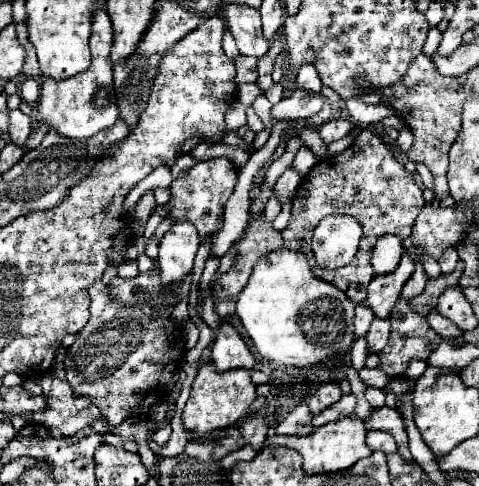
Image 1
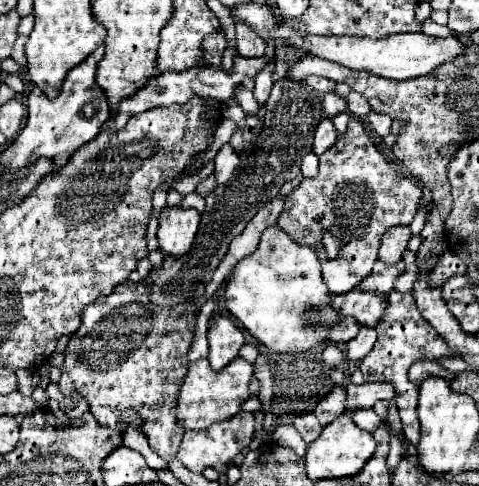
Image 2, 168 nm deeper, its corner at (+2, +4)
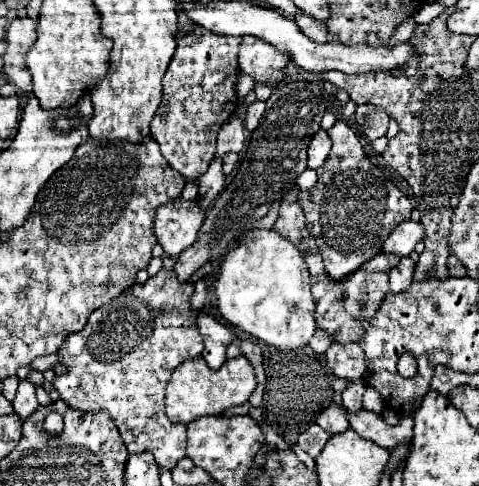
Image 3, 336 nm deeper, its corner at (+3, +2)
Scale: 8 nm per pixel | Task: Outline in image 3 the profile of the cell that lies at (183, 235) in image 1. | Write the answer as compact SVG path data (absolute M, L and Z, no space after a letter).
M175 198L171 204L159 206L153 226L155 226L155 236L159 244L163 246L165 254L175 258L179 256L185 248L189 248L197 232L203 224L203 212L199 204Z

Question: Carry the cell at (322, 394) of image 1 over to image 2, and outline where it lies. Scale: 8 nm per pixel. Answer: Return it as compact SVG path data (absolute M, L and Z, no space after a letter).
M336 386L326 398L322 398L318 402L318 406L314 410L314 414L322 426L328 426L344 412L346 412L346 388L344 386Z

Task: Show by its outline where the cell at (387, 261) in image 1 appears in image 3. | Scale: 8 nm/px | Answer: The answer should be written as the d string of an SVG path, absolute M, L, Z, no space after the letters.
M407 220L403 224L399 224L385 240L383 244L383 252L387 254L397 254L397 256L409 256L417 242L423 240L423 226L419 222Z

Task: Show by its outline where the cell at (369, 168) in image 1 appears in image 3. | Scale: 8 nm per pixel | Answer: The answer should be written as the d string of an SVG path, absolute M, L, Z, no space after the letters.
M337 120L329 130L333 148L323 168L317 168L317 184L299 198L305 212L307 228L315 238L325 262L325 270L333 280L345 280L361 264L381 252L383 240L403 220L411 220L413 202L391 180L387 180L365 154L357 134L347 122Z

